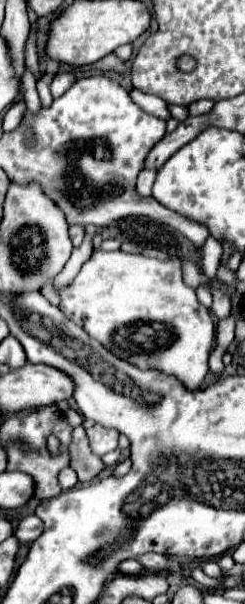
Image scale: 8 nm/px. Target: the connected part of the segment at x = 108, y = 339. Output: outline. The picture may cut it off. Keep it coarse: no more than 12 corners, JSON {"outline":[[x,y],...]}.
{"outline":[[93,251],[61,313],[201,387],[215,323],[179,259]]}

